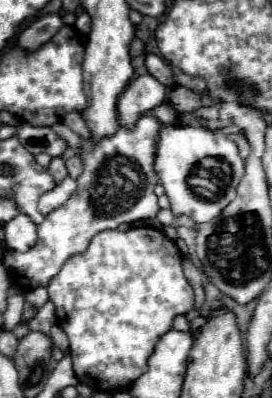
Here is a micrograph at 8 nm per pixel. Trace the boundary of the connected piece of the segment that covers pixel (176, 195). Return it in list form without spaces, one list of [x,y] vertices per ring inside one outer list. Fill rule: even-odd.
[[[163,124],[159,130],[159,144],[157,144],[157,160],[155,160],[155,170],[161,178],[161,184],[165,188],[165,194],[169,196],[171,210],[175,214],[187,214],[191,216],[197,224],[199,222],[209,222],[215,216],[221,214],[221,210],[233,200],[235,188],[245,176],[245,166],[239,156],[237,144],[221,134],[221,132],[211,132],[207,128],[189,128],[189,126],[179,126],[179,124]],[[203,158],[219,158],[231,166],[231,194],[211,194],[207,188],[195,188],[189,184],[189,176],[193,170],[199,166]]]

